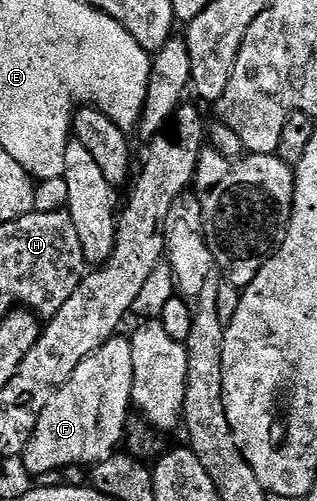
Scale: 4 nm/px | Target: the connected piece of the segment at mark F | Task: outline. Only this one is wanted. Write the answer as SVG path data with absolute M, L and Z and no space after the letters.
M131 338L106 341L70 377L70 381L42 409L38 425L26 445L22 462L32 475L63 472L70 467L91 468L117 454L130 426L128 410L133 410L134 353Z

